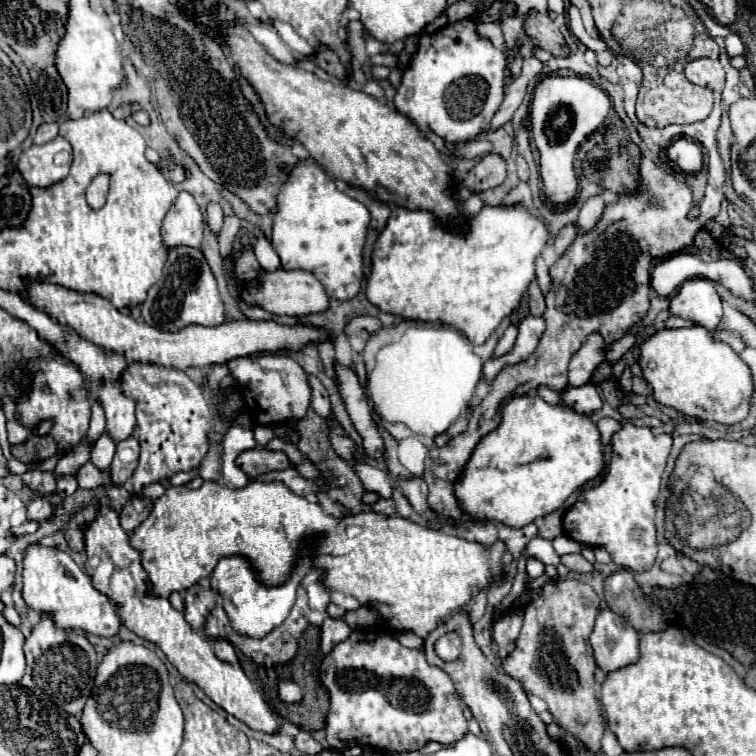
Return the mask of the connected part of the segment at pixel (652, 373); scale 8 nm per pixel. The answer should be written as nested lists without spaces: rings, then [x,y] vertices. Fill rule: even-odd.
[[[690,326],[680,330],[658,330],[640,346],[640,368],[644,380],[652,386],[654,400],[664,406],[672,406],[686,416],[694,416],[698,420],[716,420],[722,424],[736,424],[748,414],[750,398],[754,394],[750,368],[728,344],[714,340],[714,336],[706,328]]]

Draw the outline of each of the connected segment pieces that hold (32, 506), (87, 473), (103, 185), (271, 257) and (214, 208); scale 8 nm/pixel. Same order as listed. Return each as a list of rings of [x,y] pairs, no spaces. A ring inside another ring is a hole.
[[[34,500],[26,508],[26,516],[28,516],[28,520],[44,522],[44,520],[48,520],[54,514],[54,510],[56,510],[56,506],[52,506],[50,502],[46,502],[46,500]]]
[[[86,462],[78,474],[76,474],[78,486],[80,488],[100,488],[100,486],[110,486],[110,474],[100,472],[92,462]]]
[[[100,174],[100,176],[96,176],[92,180],[92,184],[88,186],[88,190],[86,190],[86,200],[92,209],[99,209],[105,204],[109,192],[109,182],[110,180],[108,180],[106,174]]]
[[[258,238],[258,242],[254,244],[254,254],[264,270],[278,270],[280,268],[280,258],[266,238]]]
[[[208,204],[206,208],[206,218],[208,218],[208,226],[214,230],[214,232],[220,232],[222,228],[222,208],[218,204]]]

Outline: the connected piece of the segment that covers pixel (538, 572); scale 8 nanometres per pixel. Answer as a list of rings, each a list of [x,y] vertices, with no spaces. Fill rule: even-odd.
[[[528,558],[528,562],[526,562],[526,570],[528,570],[528,578],[532,580],[532,578],[542,576],[544,570],[546,570],[546,566],[544,566],[540,560],[536,560],[536,558]]]

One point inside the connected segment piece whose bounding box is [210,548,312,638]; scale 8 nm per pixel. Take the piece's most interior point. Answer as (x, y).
(254, 609)

